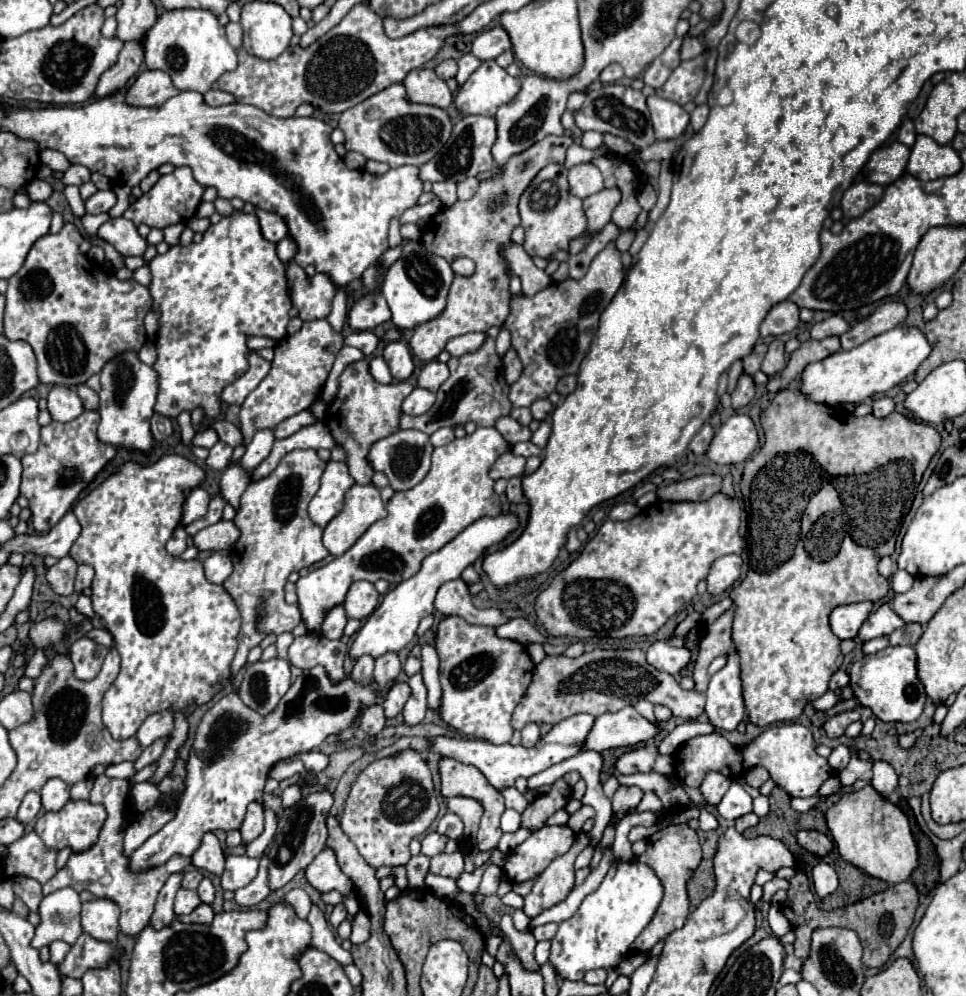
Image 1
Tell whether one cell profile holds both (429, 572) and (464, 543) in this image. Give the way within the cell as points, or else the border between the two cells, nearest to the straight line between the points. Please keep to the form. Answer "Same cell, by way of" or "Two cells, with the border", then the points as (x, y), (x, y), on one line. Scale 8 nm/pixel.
Same cell, by way of (429, 569)

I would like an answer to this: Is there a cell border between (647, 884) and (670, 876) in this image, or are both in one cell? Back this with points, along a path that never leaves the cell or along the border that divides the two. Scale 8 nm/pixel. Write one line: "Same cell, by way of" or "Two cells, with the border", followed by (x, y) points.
Two cells, with the border (648, 924), (652, 921), (652, 917), (654, 917), (662, 902), (664, 886), (656, 872), (653, 872), (652, 867), (642, 863), (638, 858)

